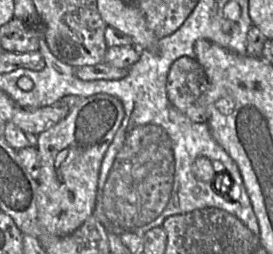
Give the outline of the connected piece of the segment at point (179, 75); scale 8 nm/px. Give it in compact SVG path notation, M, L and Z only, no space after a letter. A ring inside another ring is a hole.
M183 56L172 63L166 90L169 101L191 121L207 121L207 77L194 58Z

